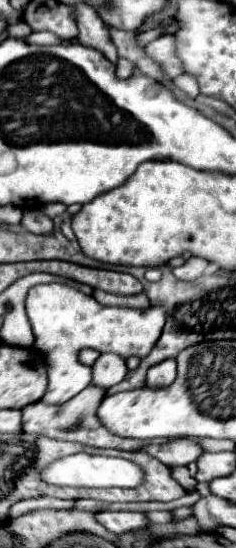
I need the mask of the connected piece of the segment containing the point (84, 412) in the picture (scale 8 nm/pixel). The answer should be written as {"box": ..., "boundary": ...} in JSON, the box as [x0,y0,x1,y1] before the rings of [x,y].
{"box":[22,385,168,451],"boundary":[[[90,385],[90,387],[82,389],[82,393],[74,395],[70,401],[66,401],[62,405],[48,405],[44,401],[28,405],[26,409],[22,409],[22,413],[24,413],[24,417],[22,417],[24,433],[36,433],[36,435],[42,435],[42,437],[58,439],[58,441],[74,441],[74,443],[90,445],[90,447],[110,447],[110,449],[122,449],[122,451],[137,451],[146,444],[164,444],[168,442],[168,439],[165,438],[143,442],[137,439],[124,439],[124,437],[118,437],[118,435],[110,433],[104,427],[104,423],[100,421],[98,413],[96,413],[105,392],[100,387]]]}

